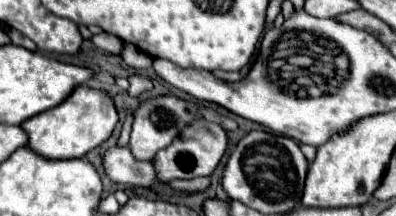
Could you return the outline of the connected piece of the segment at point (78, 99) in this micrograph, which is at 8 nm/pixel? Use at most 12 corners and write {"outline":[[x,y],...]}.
{"outline":[[82,84],[60,106],[28,118],[30,150],[84,158],[106,142],[112,96]]}

